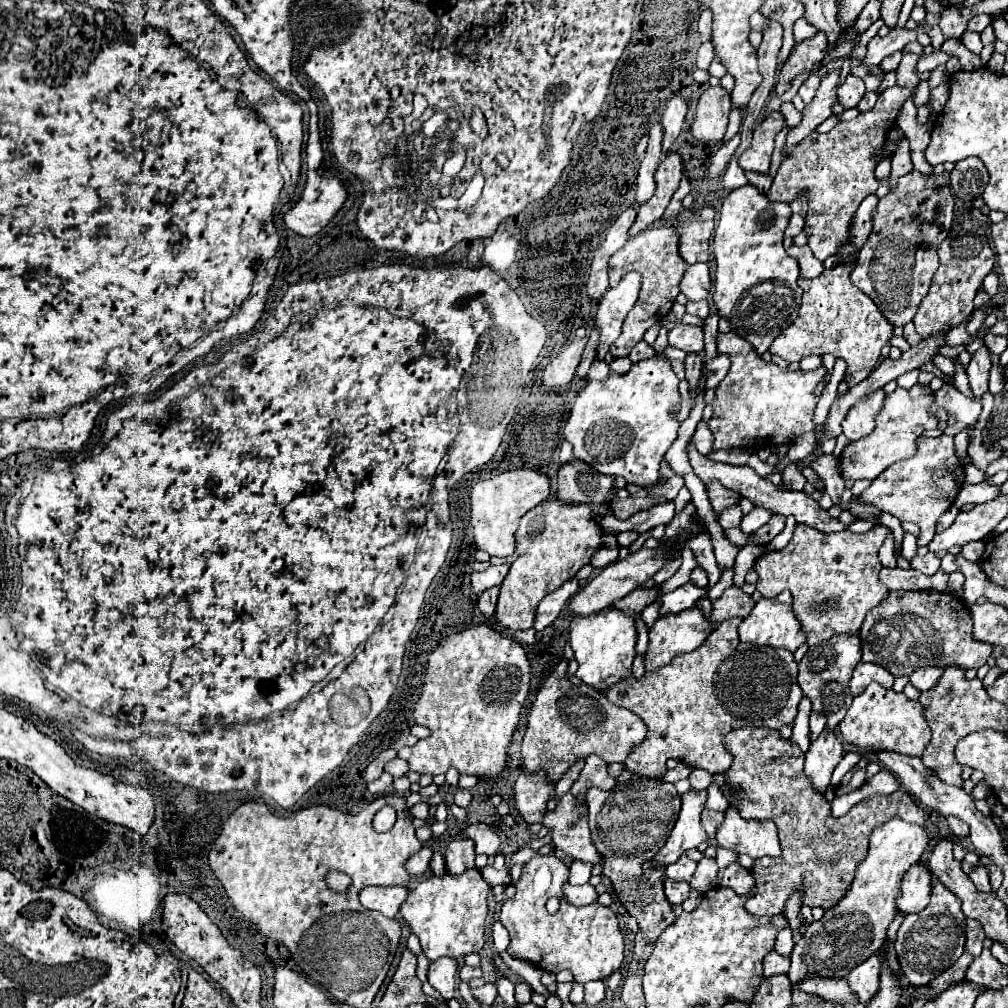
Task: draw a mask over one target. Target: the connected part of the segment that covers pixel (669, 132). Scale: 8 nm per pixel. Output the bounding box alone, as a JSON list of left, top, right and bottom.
[662,96,688,152]

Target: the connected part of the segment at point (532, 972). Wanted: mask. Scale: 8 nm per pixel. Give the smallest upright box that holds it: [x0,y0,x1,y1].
[500,951,549,998]

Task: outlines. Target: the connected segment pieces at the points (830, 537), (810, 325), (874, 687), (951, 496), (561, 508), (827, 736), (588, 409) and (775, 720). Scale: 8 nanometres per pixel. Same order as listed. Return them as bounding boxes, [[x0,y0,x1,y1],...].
[[754,524,890,646],[770,264,894,388],[838,682,930,758],[862,436,964,546],[496,500,602,630],[804,730,844,792],[564,356,680,488],[608,618,804,780]]

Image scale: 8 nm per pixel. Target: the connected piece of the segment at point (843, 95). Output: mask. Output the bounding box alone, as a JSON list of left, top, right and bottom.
[836,74,866,108]

